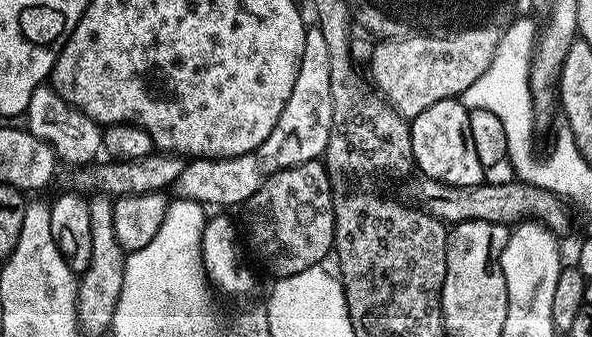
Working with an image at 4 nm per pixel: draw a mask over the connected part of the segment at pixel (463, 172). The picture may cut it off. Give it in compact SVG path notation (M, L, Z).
M457 98L439 100L419 116L411 119L411 148L416 169L426 178L434 178L452 186L477 186L486 181L487 170L479 164L475 143L471 140L470 107Z

